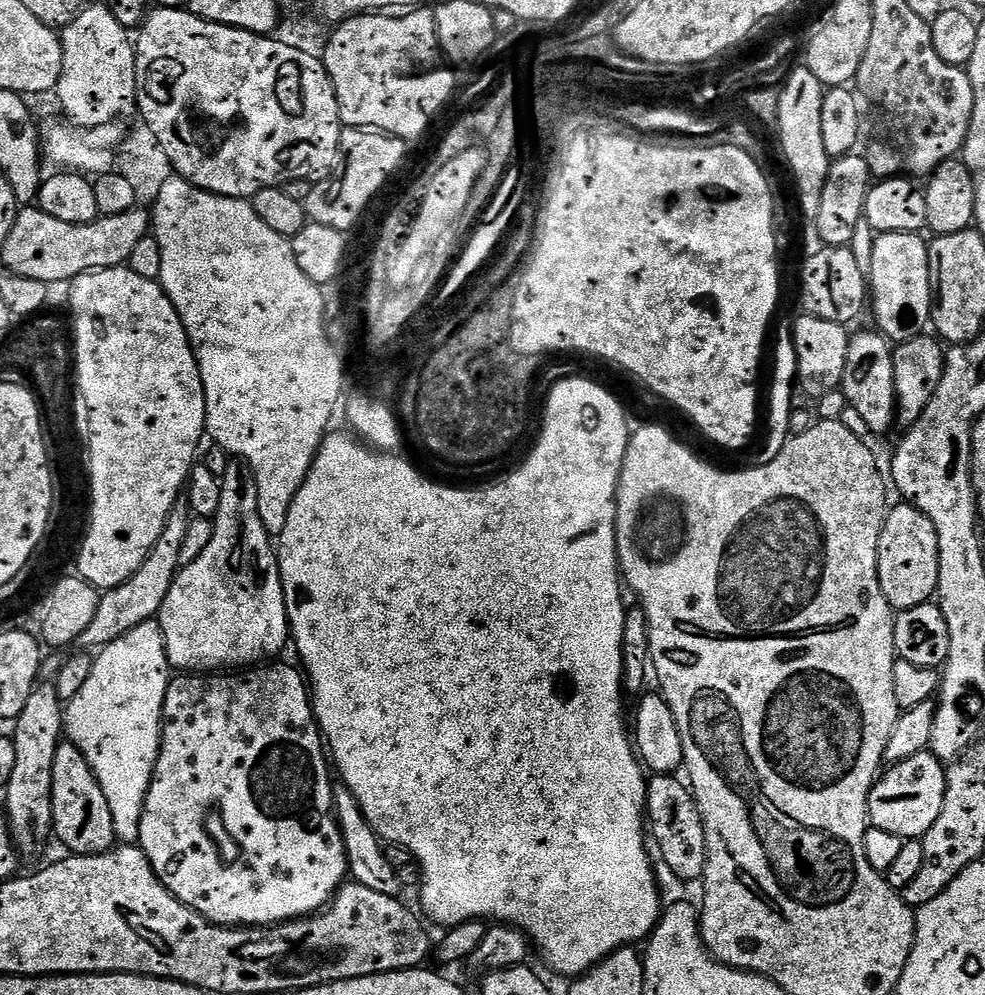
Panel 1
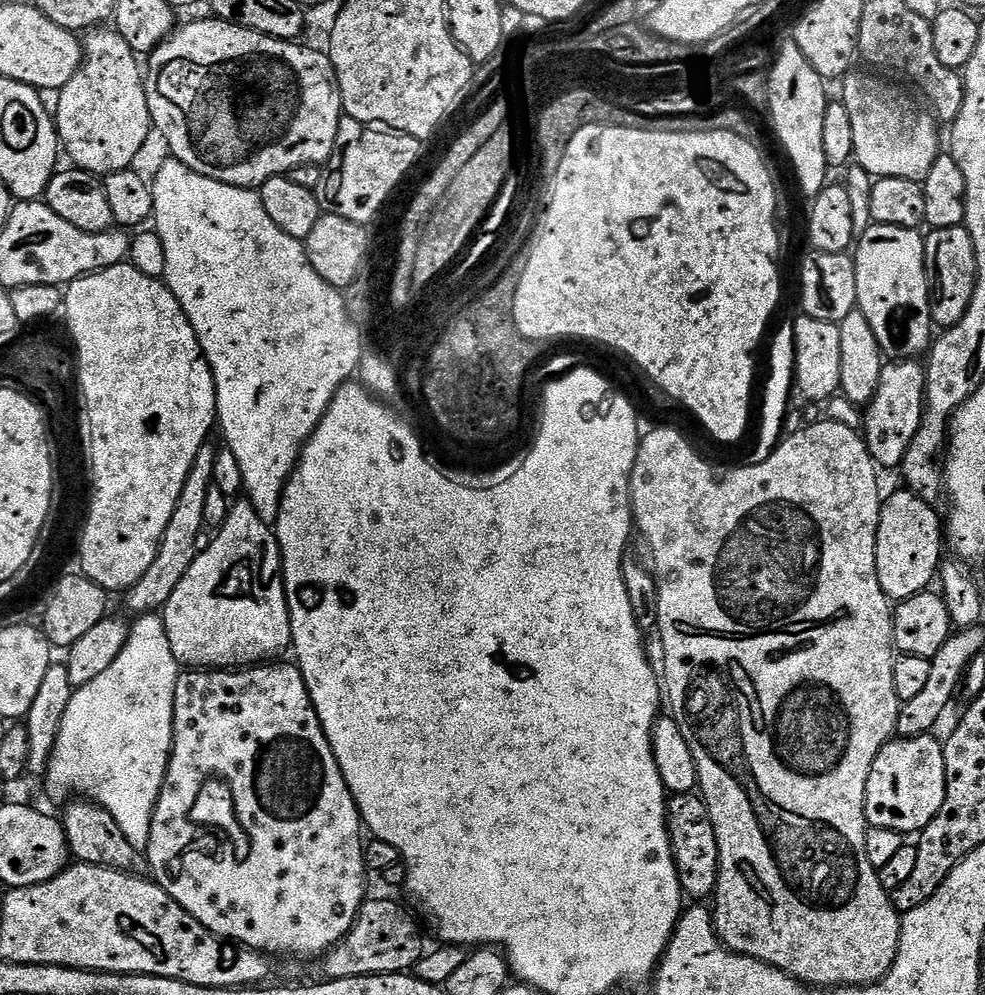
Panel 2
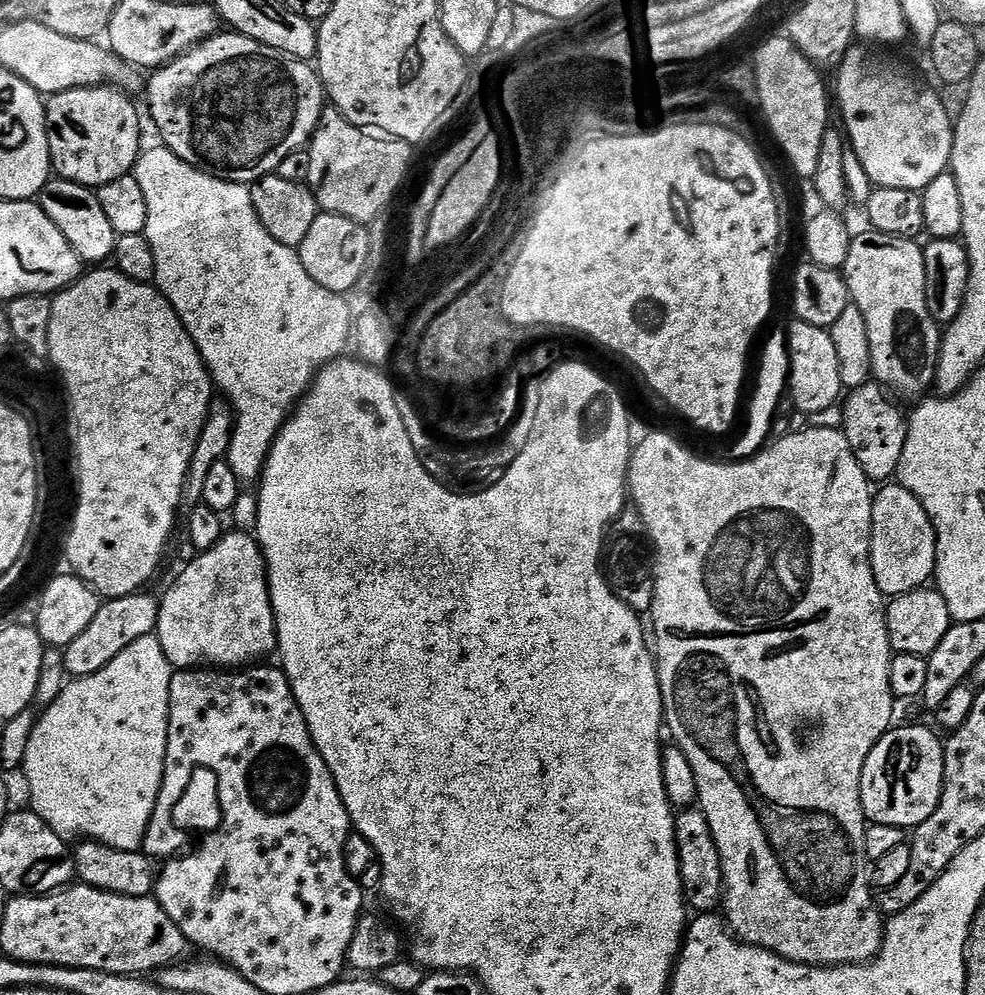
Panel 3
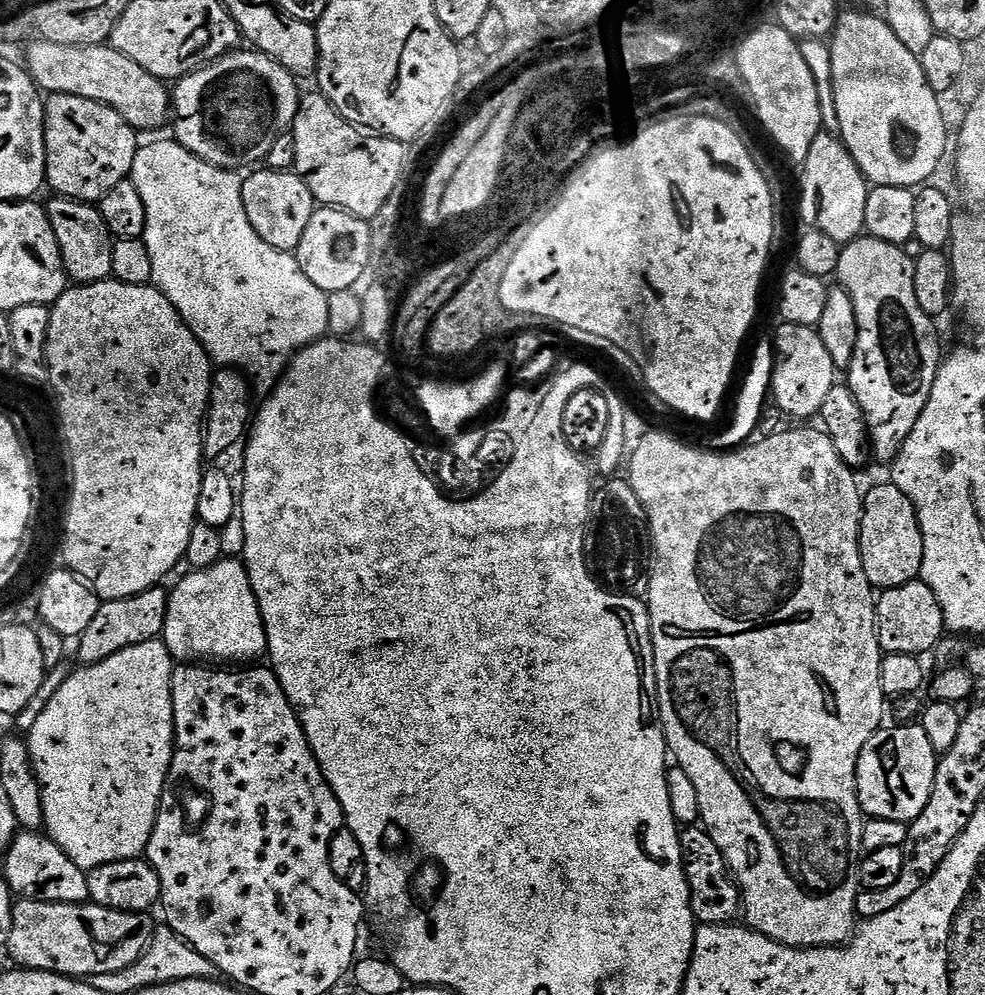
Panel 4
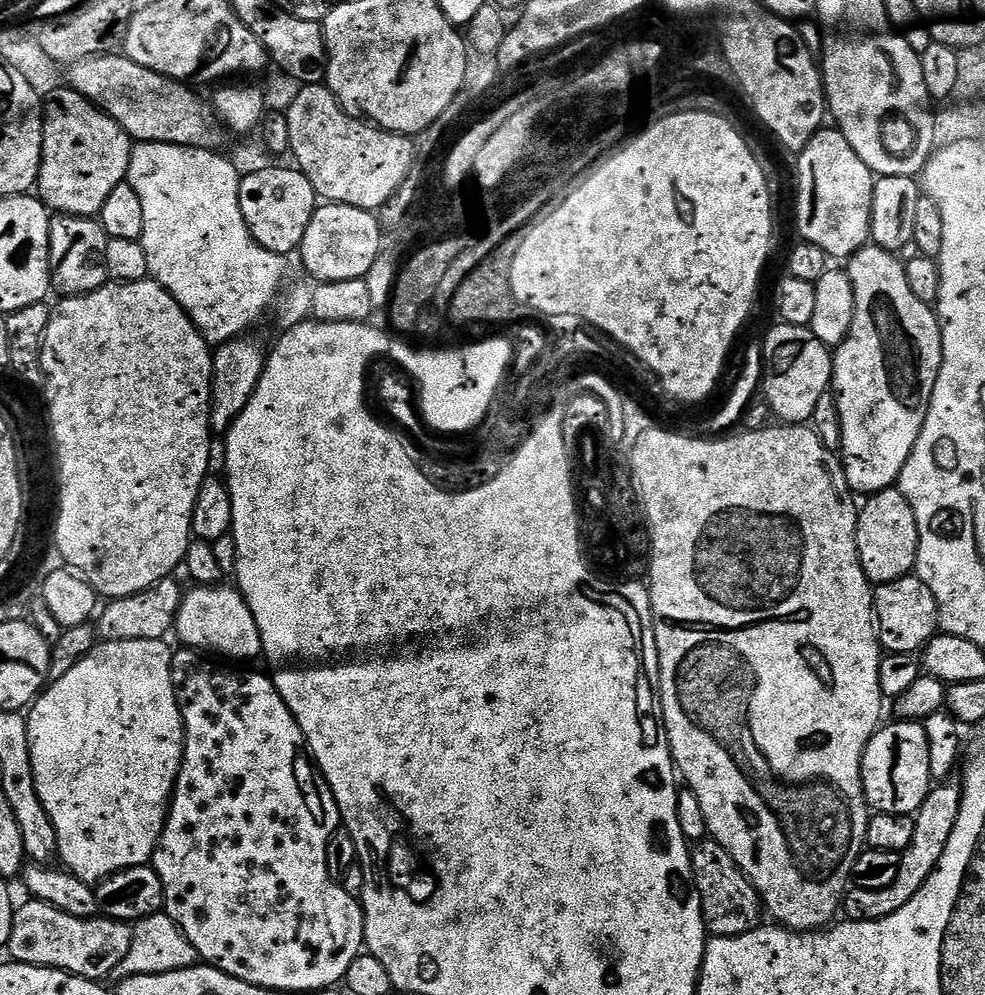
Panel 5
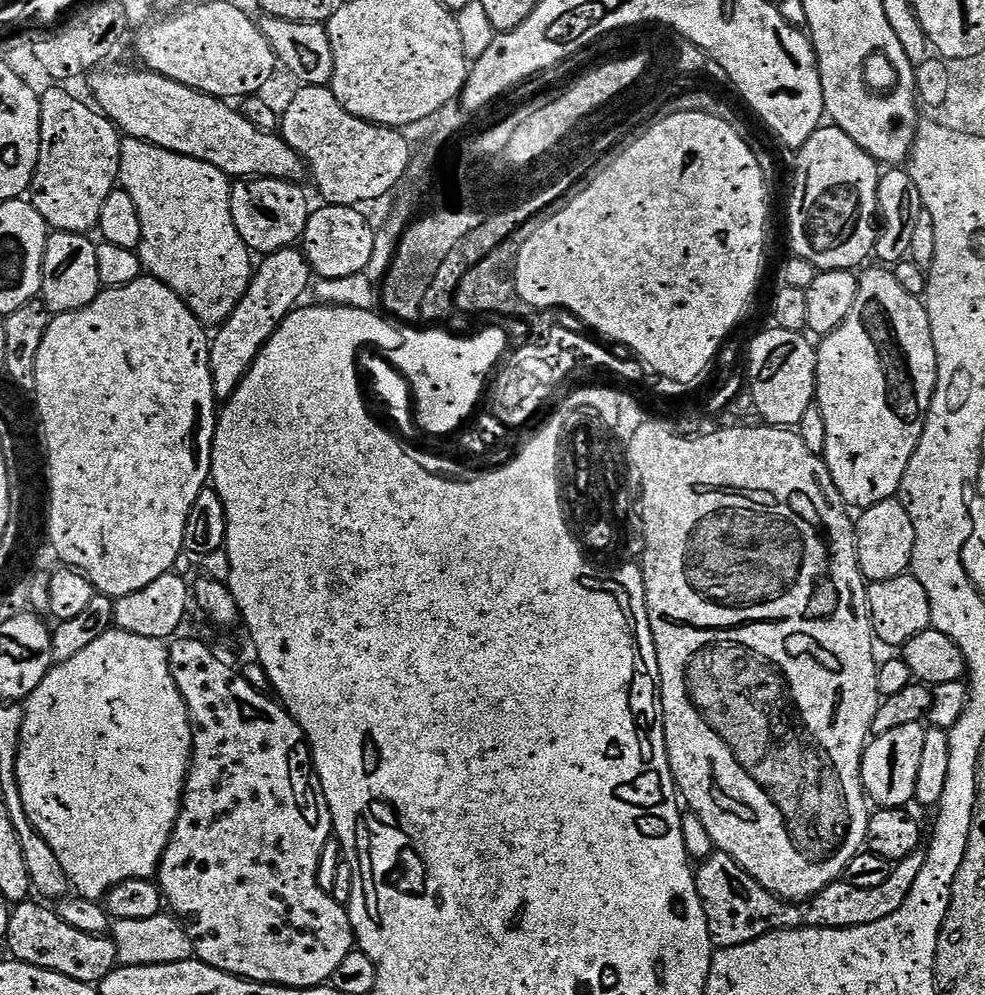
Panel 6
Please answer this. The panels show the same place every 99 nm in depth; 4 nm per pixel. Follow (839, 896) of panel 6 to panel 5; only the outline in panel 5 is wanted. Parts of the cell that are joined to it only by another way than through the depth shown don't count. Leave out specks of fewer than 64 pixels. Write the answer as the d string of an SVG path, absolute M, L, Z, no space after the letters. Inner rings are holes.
M940 782L929 792L928 797L922 802L922 806L914 814L914 838L910 838L910 846L900 858L898 878L890 882L882 890L862 890L853 887L844 897L842 912L849 920L881 920L906 906L918 890L934 874L938 862L942 858L942 850L946 850L946 842L950 842L950 833L954 831L954 822L958 822L958 810L960 809L959 783ZM705 838L691 849L691 854L692 883L695 884L700 895L705 929L712 936L741 936L761 927L760 889L732 861L724 847L716 840Z

